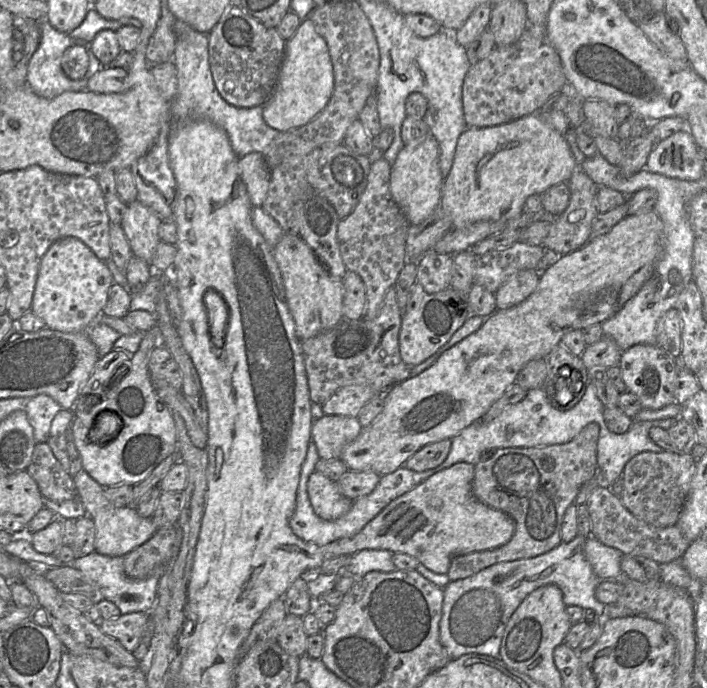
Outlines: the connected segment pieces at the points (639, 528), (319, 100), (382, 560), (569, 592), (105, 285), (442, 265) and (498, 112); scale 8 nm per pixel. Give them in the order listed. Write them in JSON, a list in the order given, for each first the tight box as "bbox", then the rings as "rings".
[{"bbox":[585,487,691,564],"rings":[[[596,487],[585,505],[591,517],[591,536],[606,546],[620,550],[623,554],[642,556],[658,564],[665,564],[681,560],[691,544],[676,524],[670,527],[655,527],[636,518],[610,487]]]},{"bbox":[263,18,333,132],"rings":[[[305,18],[295,34],[286,41],[275,87],[263,105],[263,119],[280,132],[303,126],[326,106],[333,87],[333,66],[326,41],[318,34],[314,23]]]},{"bbox":[341,550,396,578],"rings":[[[361,550],[349,557],[345,571],[341,574],[349,574],[355,578],[360,578],[371,571],[392,572],[396,570],[392,561],[392,554],[387,550]]]},{"bbox":[439,534,605,660],"rings":[[[578,534],[570,542],[561,542],[539,556],[497,563],[470,577],[450,581],[443,588],[439,622],[440,641],[450,660],[467,654],[499,658],[501,639],[508,620],[531,592],[548,584],[561,589],[566,606],[592,609],[598,618],[604,618],[605,605],[595,597],[600,579],[584,554],[586,538]]]},{"bbox":[30,237,113,333],"rings":[[[74,237],[58,239],[41,259],[30,311],[52,330],[64,333],[87,331],[102,313],[113,283],[107,264],[86,244]]]},{"bbox":[417,253,453,294],"rings":[[[425,253],[417,262],[417,282],[428,294],[451,286],[453,255]]]},{"bbox":[462,23,569,128],"rings":[[[528,23],[517,42],[507,46],[495,47],[486,58],[480,60],[476,64],[470,65],[462,85],[462,105],[466,125],[467,127],[476,128],[492,127],[517,120],[530,114],[535,114],[552,96],[565,92],[568,86],[569,84],[564,74],[560,57],[546,38],[546,26],[531,25]]]}]

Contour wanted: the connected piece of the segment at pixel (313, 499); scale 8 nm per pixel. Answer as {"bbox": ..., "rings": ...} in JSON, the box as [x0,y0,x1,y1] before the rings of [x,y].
{"bbox":[308,471,353,520],"rings":[[[316,471],[309,477],[308,495],[315,514],[324,520],[345,515],[353,502],[340,493],[336,482]]]}

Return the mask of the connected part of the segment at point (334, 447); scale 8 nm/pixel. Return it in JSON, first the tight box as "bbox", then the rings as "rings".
{"bbox":[311,415,362,459],"rings":[[[324,415],[312,424],[311,441],[320,459],[339,459],[347,445],[362,431],[357,417]]]}

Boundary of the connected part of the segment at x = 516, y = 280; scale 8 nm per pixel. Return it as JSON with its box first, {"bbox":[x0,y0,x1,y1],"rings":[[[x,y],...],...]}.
{"bbox":[494,269,541,310],"rings":[[[534,269],[521,270],[513,274],[494,293],[497,309],[504,310],[527,299],[537,288],[541,274]]]}

